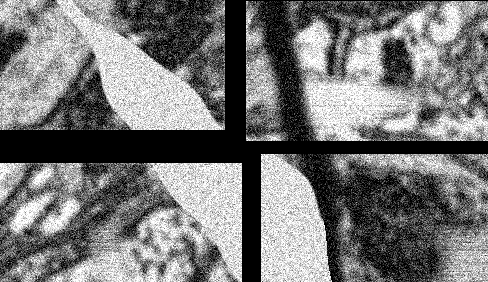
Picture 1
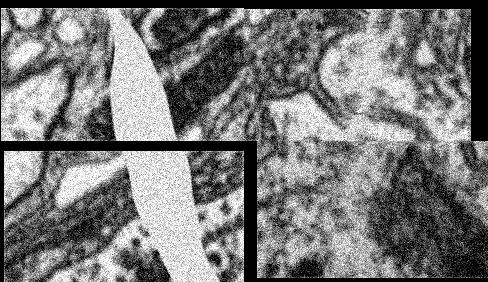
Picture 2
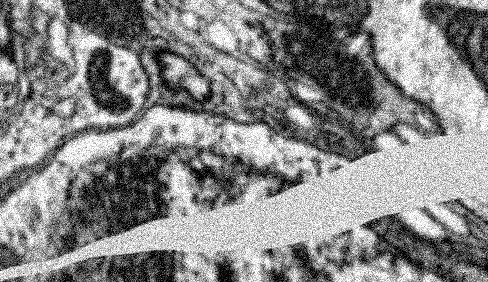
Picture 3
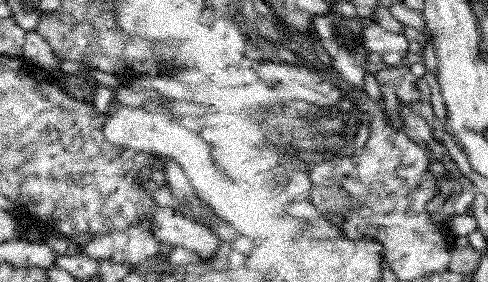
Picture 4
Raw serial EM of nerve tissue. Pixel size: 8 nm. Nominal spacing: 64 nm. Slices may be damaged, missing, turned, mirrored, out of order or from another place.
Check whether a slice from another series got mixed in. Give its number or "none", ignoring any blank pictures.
4

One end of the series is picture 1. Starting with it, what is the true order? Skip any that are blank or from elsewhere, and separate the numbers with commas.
1, 3, 2

